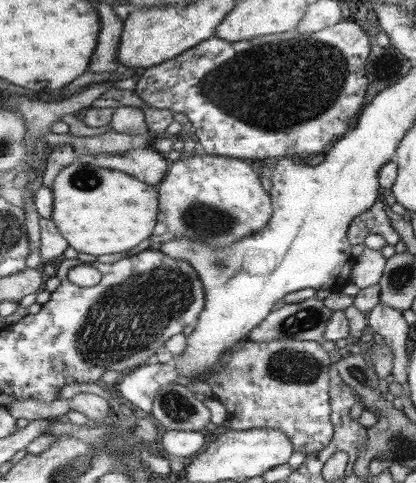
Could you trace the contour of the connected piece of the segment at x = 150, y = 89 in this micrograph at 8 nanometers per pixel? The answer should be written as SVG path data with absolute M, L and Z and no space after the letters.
M344 18L334 27L327 27L324 30L306 34L285 32L236 42L228 42L226 39L214 36L179 54L178 57L172 58L171 61L164 61L162 64L147 68L134 91L147 106L166 108L166 110L171 110L173 113L183 112L186 114L192 122L192 126L194 126L199 152L203 154L232 158L258 158L258 160L266 160L267 158L274 158L274 156L276 158L291 156L296 159L297 154L305 156L322 153L335 141L344 137L344 134L348 133L348 128L354 126L352 122L356 122L356 118L360 114L360 108L366 106L368 78L366 77L365 66L368 62L368 56L370 56L370 35L361 28L360 24L356 24L354 20L348 20L348 18Z

